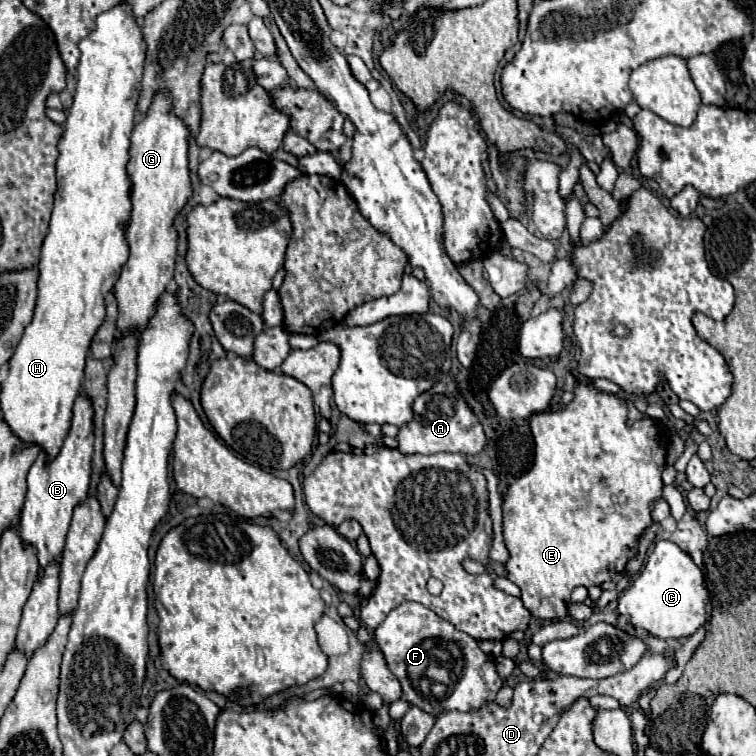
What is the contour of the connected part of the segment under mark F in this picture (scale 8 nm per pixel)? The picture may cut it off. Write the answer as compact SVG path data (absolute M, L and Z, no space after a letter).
M406 602L394 608L374 630L374 640L384 654L386 666L402 684L402 698L430 714L440 716L448 710L468 712L480 708L492 702L502 688L494 658L486 656L472 636L456 630L422 604Z

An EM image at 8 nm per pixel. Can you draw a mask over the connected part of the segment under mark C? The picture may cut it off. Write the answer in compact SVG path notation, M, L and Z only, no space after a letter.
M658 540L640 568L640 574L632 578L632 588L626 588L618 598L618 614L630 614L634 626L662 640L688 638L706 622L706 600L704 574L690 554L670 540Z

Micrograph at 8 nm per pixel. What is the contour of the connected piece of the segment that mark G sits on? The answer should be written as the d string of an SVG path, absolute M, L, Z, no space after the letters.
M156 90L150 108L142 116L142 120L132 130L132 148L130 148L130 180L134 184L132 188L132 218L126 228L126 238L130 244L130 258L122 266L120 278L116 282L116 300L118 300L118 328L122 324L142 324L142 330L146 328L146 320L150 320L150 312L154 312L154 304L158 302L158 292L168 286L168 282L174 276L174 258L176 258L176 242L178 232L174 228L174 218L178 212L186 206L186 202L192 198L192 180L188 170L188 138L190 128L182 118L174 114L172 98L168 90Z

